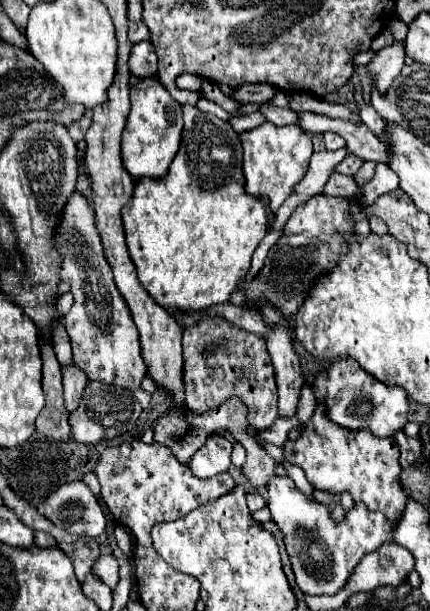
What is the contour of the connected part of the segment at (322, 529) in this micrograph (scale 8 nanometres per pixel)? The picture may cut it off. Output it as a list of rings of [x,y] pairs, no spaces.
[[[287,476],[273,478],[267,490],[271,520],[283,532],[293,574],[303,594],[337,594],[345,588],[349,576],[365,554],[377,552],[385,542],[395,542],[393,532],[397,522],[385,520],[383,512],[373,512],[365,504],[355,504],[341,522],[335,522],[325,504],[303,494]]]

